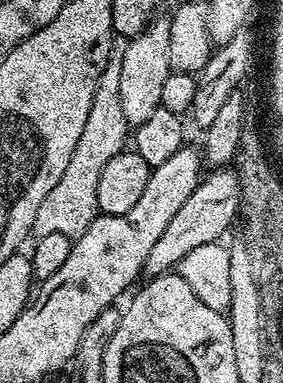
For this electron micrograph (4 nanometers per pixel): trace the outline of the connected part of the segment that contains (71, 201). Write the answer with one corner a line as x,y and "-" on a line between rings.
114,37
109,67
97,84
95,100
91,100
91,112
87,112
87,125
79,136
79,144
75,144
75,152
71,152
71,164
67,164
67,172
63,172
59,184
55,184
55,188
47,192
43,204
39,204
33,225
33,234
37,238
59,232
59,236
76,240
97,219
99,176
107,160
111,160
111,156
119,156
131,138
131,127
127,116
123,116
123,104
119,101
119,66
123,64
125,43
126,39

